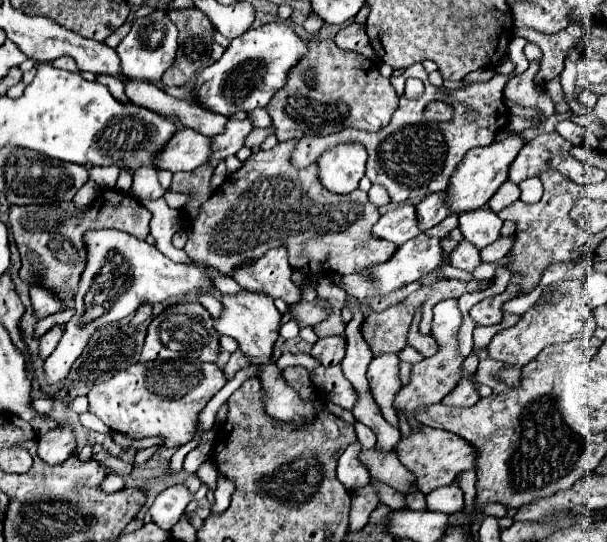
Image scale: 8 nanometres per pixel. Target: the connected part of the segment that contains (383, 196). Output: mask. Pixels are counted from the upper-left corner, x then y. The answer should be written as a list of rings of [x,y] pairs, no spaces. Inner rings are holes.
[[[371,186],[371,190],[368,191],[368,198],[369,202],[375,204],[377,208],[387,206],[391,202],[391,198],[383,186]]]

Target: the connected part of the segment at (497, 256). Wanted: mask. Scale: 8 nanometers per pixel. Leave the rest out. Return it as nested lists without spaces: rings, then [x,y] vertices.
[[[497,238],[493,244],[489,244],[489,246],[485,246],[483,250],[481,250],[481,260],[483,262],[495,262],[495,260],[501,260],[505,254],[507,254],[507,250],[511,248],[511,242],[513,238]]]

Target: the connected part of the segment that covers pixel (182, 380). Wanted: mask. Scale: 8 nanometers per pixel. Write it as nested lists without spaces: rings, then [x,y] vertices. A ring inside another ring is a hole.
[[[183,358],[137,362],[89,390],[89,412],[99,416],[115,432],[131,438],[163,436],[165,448],[179,448],[193,438],[199,412],[225,386],[225,382],[223,372],[213,362]]]

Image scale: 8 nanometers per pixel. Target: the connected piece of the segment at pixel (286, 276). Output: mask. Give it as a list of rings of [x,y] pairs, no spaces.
[[[273,248],[253,264],[241,266],[233,278],[239,286],[255,292],[267,292],[271,298],[281,298],[287,304],[301,300],[297,286],[291,280],[291,266],[287,262],[287,248]]]

